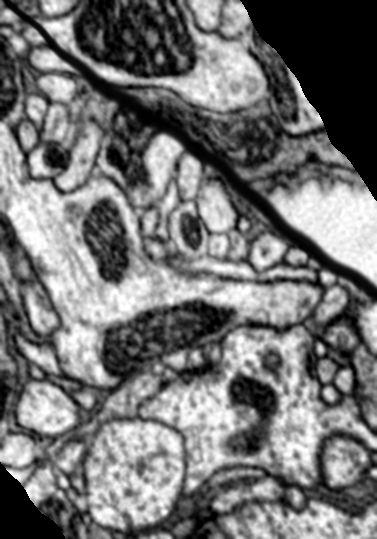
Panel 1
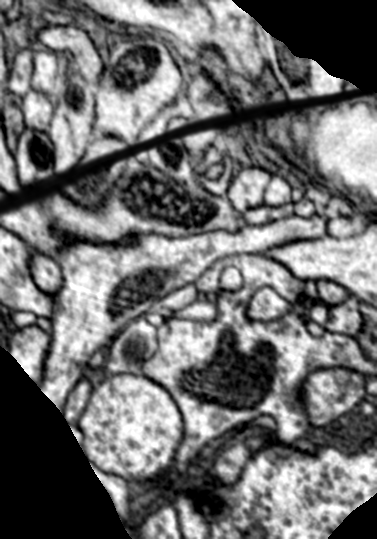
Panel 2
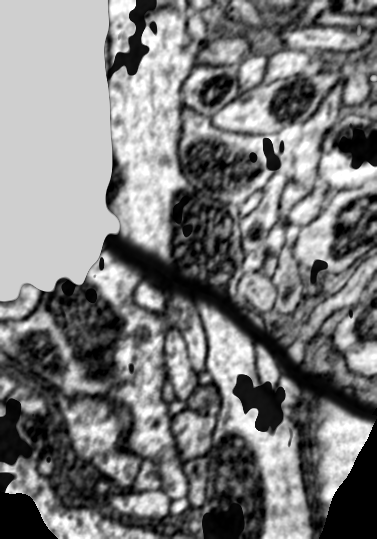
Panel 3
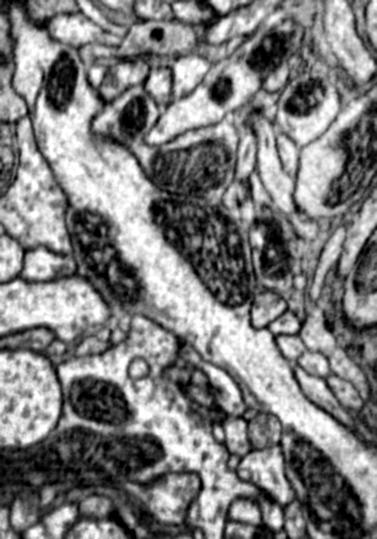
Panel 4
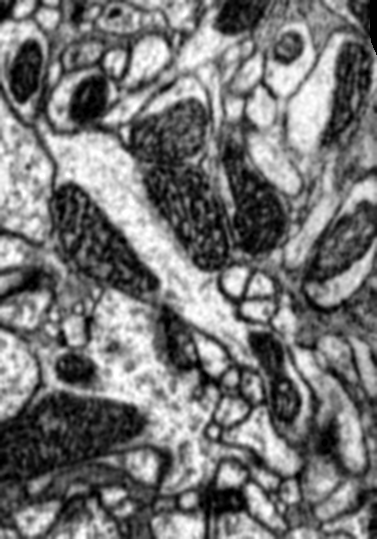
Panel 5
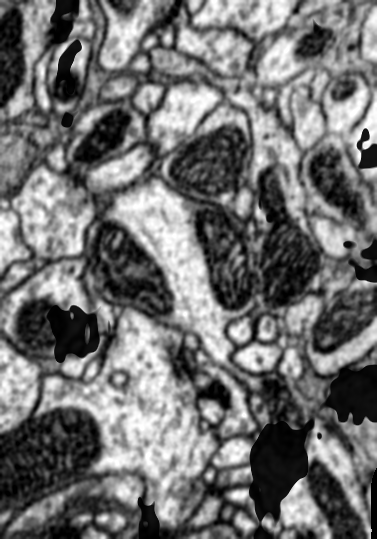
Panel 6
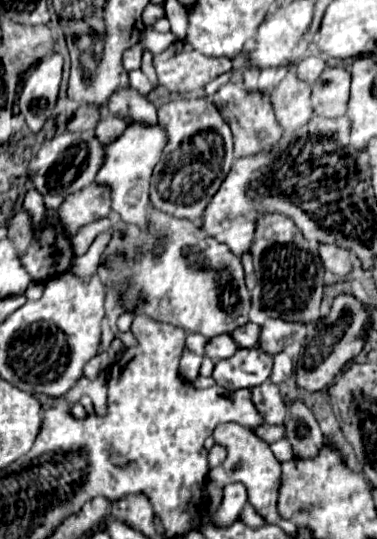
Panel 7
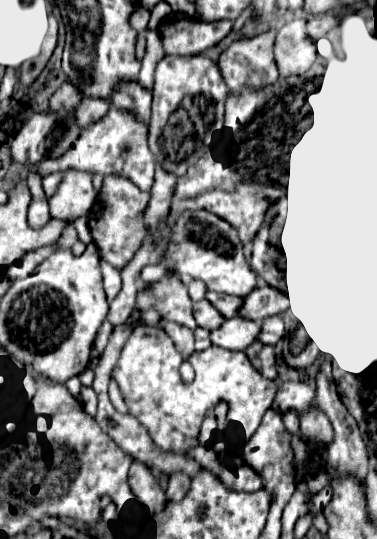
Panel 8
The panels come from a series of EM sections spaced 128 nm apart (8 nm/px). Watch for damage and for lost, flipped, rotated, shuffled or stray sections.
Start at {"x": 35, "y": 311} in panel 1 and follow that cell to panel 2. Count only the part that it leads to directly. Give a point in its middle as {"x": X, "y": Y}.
{"x": 46, "y": 272}

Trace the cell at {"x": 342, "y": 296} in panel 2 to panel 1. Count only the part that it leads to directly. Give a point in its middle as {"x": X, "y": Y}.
{"x": 342, "y": 334}

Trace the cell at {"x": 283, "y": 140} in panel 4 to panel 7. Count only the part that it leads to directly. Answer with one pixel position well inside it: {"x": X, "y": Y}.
{"x": 290, "y": 101}

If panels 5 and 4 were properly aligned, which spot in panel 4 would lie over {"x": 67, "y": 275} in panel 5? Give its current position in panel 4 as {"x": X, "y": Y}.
{"x": 91, "y": 301}

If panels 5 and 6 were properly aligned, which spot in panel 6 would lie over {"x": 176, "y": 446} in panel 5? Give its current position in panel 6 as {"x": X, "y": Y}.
{"x": 173, "y": 479}

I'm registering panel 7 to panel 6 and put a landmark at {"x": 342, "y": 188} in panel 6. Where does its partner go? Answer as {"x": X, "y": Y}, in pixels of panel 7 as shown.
{"x": 323, "y": 187}

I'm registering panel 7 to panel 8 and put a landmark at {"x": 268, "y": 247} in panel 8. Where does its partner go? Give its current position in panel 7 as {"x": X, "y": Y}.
{"x": 273, "y": 283}

